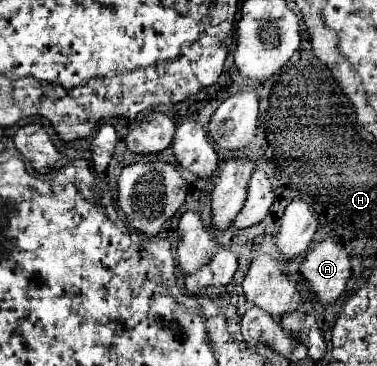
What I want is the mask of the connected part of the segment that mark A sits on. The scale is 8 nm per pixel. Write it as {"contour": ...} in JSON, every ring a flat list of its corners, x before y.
{"contour":[[326,236,310,248,302,260,300,274,310,282,310,290,316,292,324,306,332,304,350,278,350,256,342,240]]}

